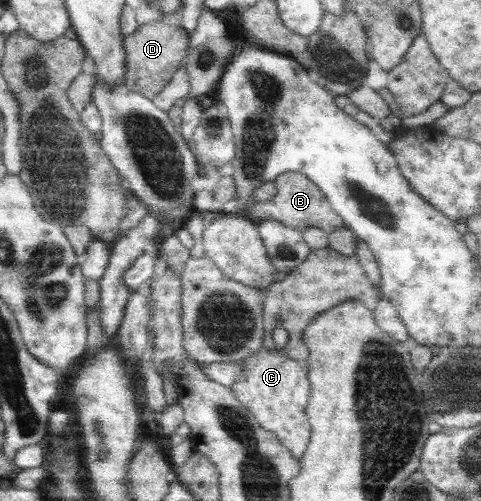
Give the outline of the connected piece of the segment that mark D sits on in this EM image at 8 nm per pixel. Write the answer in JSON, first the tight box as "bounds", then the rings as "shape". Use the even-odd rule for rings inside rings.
{"bounds":[122,21,191,101],"shape":[[[162,21],[138,25],[137,31],[123,36],[122,40],[125,53],[127,53],[125,86],[128,90],[139,92],[151,101],[170,82],[174,72],[183,64],[188,49],[191,47],[190,34],[184,28]]]}

